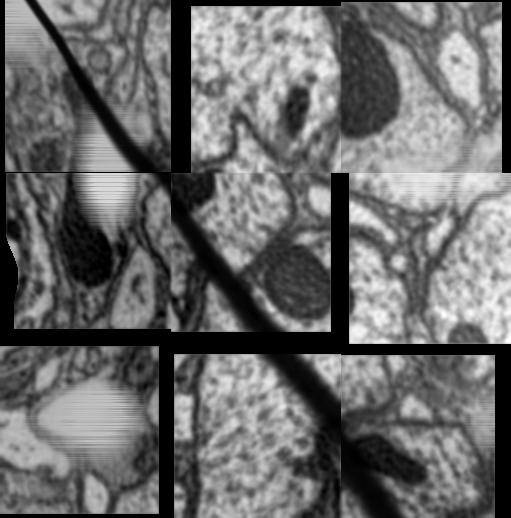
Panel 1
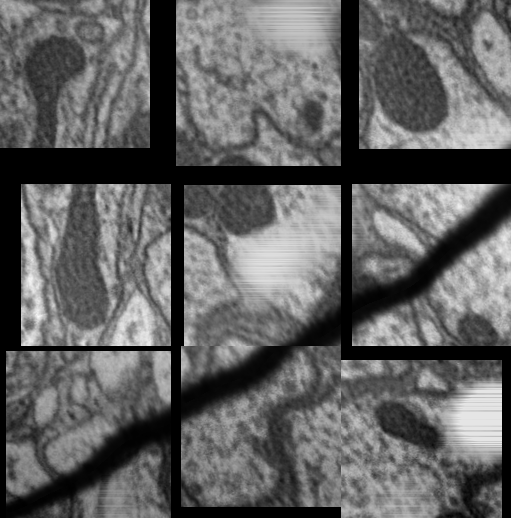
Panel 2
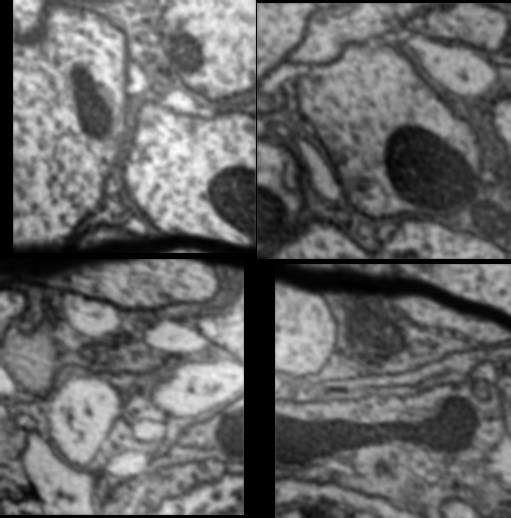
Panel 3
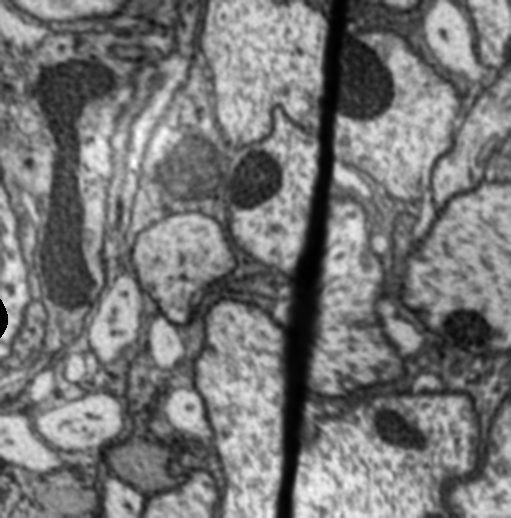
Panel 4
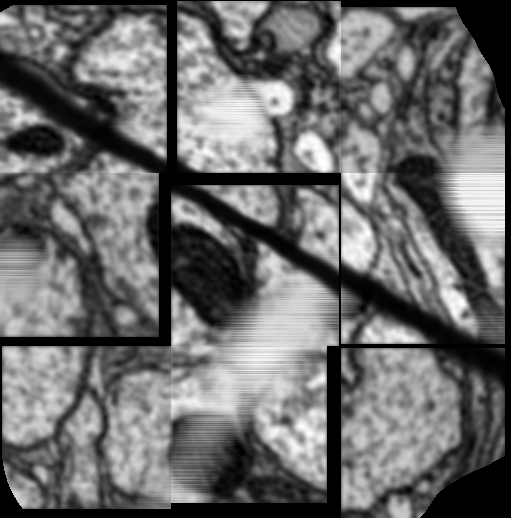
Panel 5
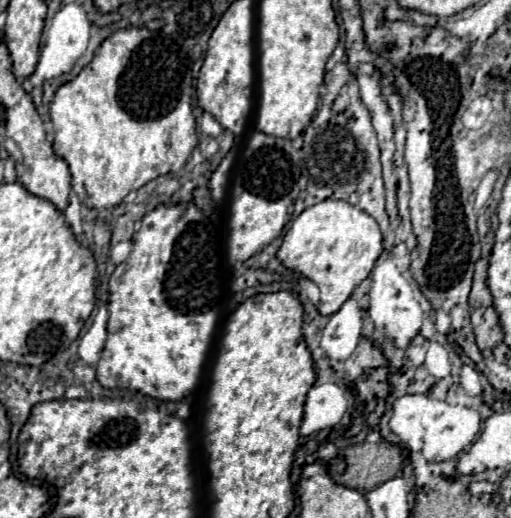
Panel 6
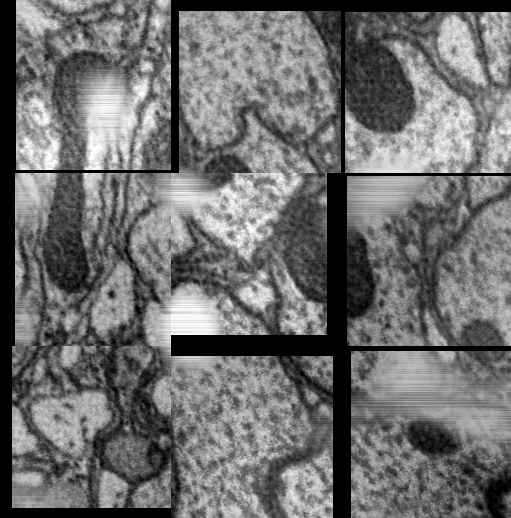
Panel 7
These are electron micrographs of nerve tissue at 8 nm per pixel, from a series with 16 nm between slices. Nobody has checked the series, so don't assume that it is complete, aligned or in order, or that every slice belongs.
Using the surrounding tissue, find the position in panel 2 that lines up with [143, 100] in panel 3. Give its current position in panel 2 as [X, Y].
[411, 373]

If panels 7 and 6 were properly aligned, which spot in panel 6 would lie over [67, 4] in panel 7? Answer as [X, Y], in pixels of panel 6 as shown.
[447, 6]

